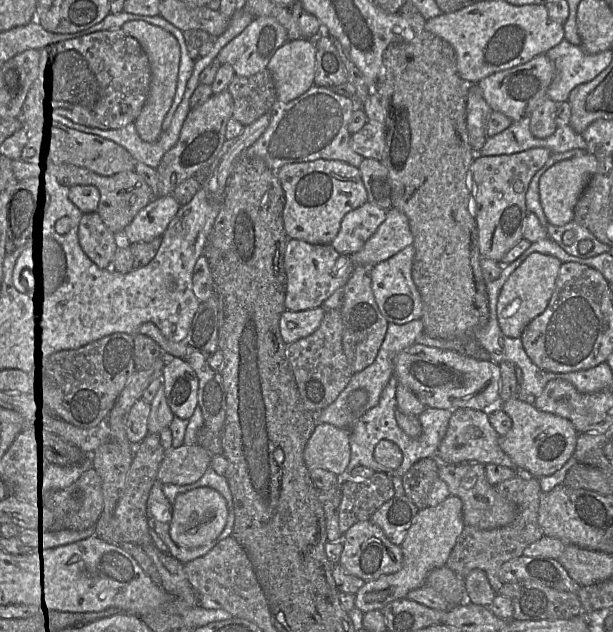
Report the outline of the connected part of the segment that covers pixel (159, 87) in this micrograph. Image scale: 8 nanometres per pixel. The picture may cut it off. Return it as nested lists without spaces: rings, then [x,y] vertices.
[[[128,21],[121,28],[126,34],[135,38],[142,45],[150,60],[150,91],[134,124],[142,140],[156,142],[163,132],[162,124],[176,93],[181,55],[180,46],[177,39],[171,33],[146,21]]]

